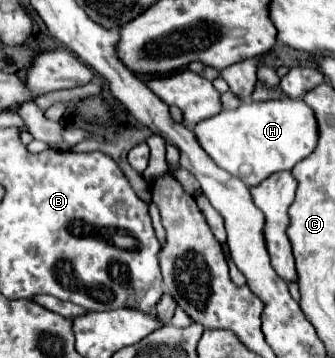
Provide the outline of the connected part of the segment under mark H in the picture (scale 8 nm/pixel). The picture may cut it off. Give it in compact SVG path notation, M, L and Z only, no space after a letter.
M270 99L270 101L246 101L242 103L238 109L232 111L222 111L210 119L200 121L194 127L194 135L200 143L200 147L212 157L212 161L216 165L220 165L224 171L236 175L238 179L242 179L248 187L256 187L260 181L264 181L268 175L276 173L276 171L286 171L292 169L298 161L302 161L304 157L308 157L318 141L318 127L316 127L316 117L312 113L312 109L308 109L308 105L302 99Z

